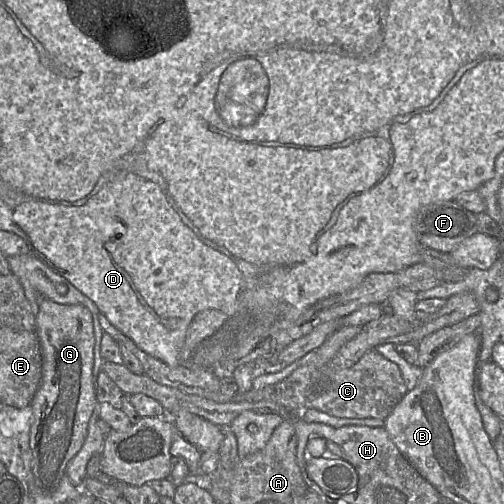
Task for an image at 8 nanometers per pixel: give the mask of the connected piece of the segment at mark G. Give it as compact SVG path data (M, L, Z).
M43 300L36 315L36 334L42 351L42 379L31 401L33 422L30 428L31 468L37 487L45 494L57 490L67 465L82 448L88 422L96 406L96 386L93 377L95 334L92 314L80 304L63 305Z

